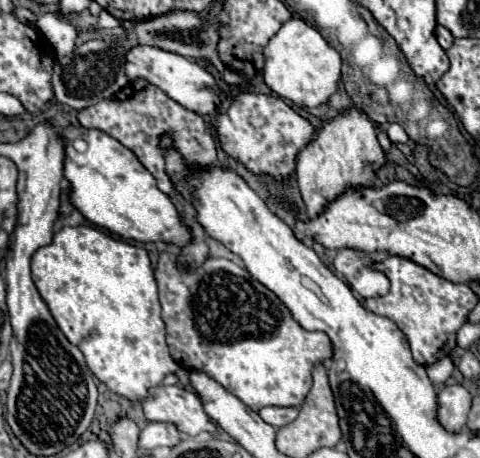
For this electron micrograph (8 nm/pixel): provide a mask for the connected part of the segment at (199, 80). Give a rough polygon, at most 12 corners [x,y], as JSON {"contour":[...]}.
{"contour":[[135,45],[129,81],[141,77],[197,115],[215,115],[221,95],[203,67],[177,53]]}

